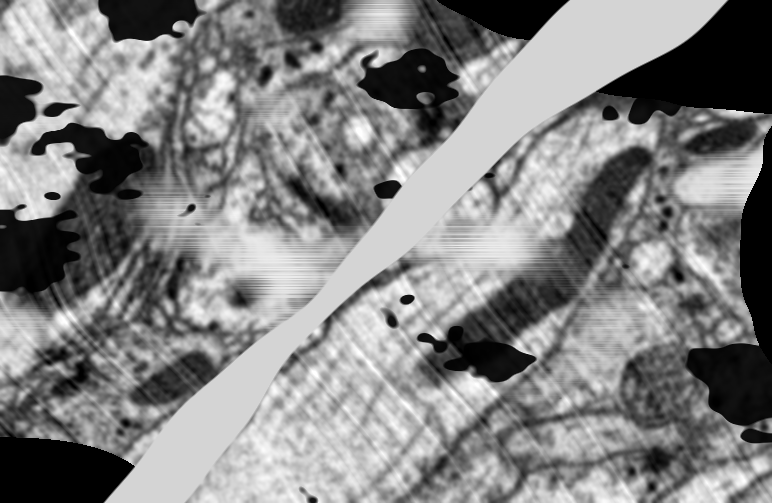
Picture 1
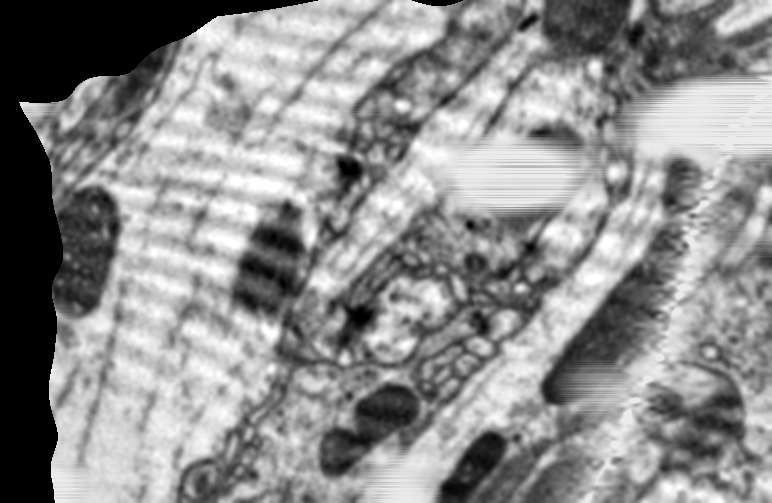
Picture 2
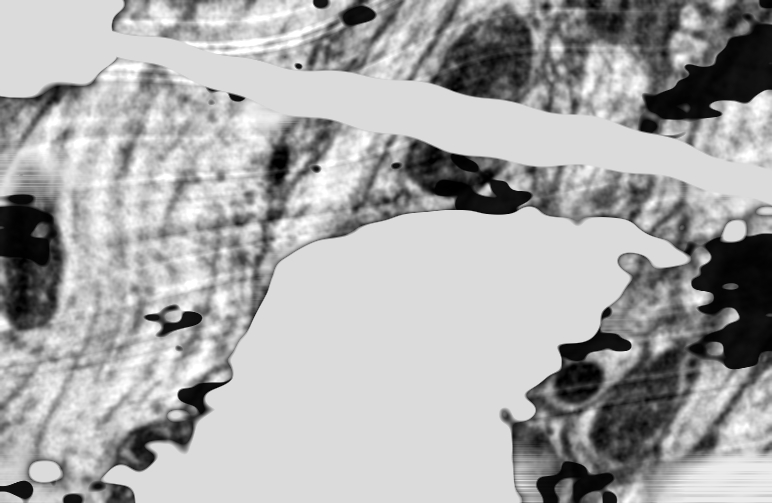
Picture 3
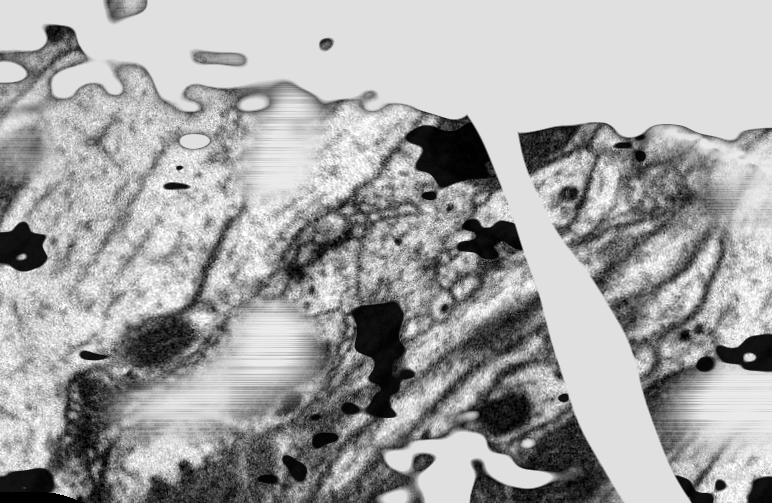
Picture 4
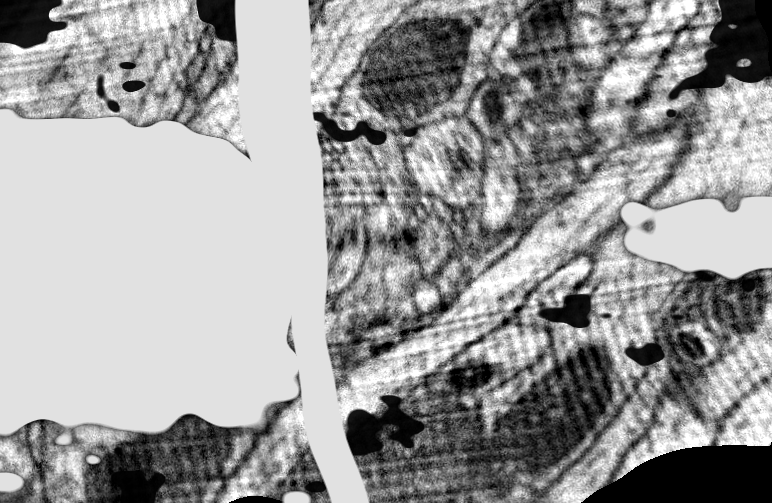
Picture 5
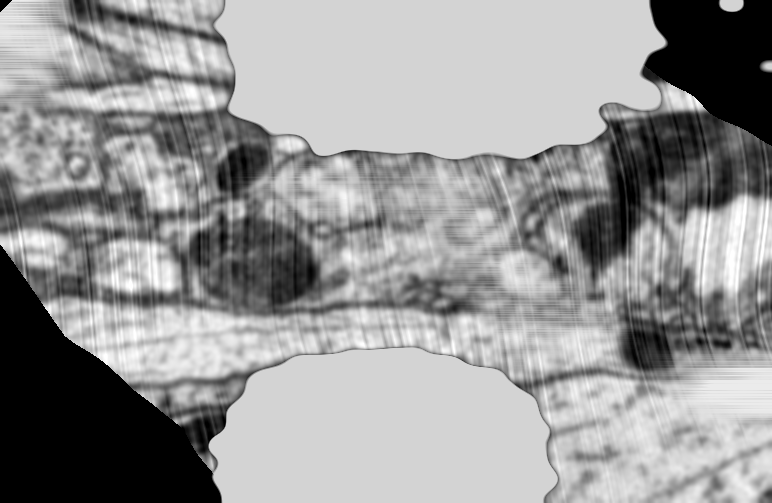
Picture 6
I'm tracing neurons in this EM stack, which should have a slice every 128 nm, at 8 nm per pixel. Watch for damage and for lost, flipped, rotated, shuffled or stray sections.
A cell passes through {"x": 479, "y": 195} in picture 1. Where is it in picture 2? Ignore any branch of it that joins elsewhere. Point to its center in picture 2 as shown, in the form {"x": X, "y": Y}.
{"x": 569, "y": 234}

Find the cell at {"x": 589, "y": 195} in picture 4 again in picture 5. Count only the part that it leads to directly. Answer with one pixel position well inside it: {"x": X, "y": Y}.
{"x": 501, "y": 192}

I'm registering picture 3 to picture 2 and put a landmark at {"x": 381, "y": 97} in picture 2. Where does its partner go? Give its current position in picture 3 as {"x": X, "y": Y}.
{"x": 322, "y": 42}

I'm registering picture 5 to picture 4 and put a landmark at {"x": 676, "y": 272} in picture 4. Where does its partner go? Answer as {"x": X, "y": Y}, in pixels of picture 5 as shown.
{"x": 573, "y": 246}

